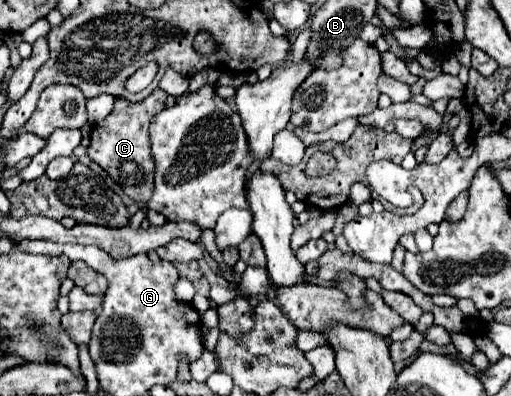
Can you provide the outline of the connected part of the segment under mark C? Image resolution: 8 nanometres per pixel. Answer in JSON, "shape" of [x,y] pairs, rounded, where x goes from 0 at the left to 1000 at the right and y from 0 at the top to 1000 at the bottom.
{"shape":[[[301,227],[286,253],[278,258],[250,258],[231,247],[223,258],[223,278],[211,288],[211,298],[204,298],[200,308],[192,308],[180,328],[176,343],[176,369],[172,369],[172,394],[196,414],[219,455],[227,455],[243,490],[250,490],[258,505],[266,510],[290,510],[290,500],[297,495],[297,449],[301,449],[301,409],[297,409],[297,374],[294,374],[294,338],[290,338],[290,318],[297,308],[297,298],[321,278],[337,268],[337,242],[325,237],[321,227]]]}

